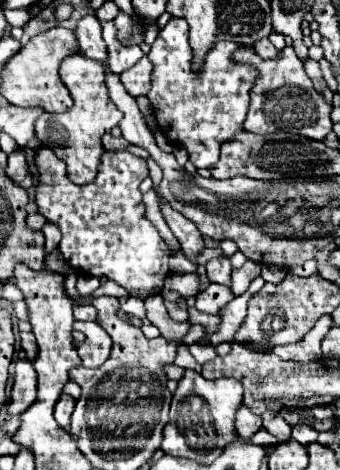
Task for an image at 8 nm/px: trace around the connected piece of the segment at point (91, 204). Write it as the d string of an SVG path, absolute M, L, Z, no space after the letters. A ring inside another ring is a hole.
M41 146L35 154L35 166L39 172L39 182L35 186L35 204L37 212L51 224L57 224L63 238L59 242L59 252L65 258L65 262L83 274L89 276L107 276L109 280L117 282L125 290L163 290L163 282L169 274L169 256L171 250L167 248L165 240L159 236L157 228L145 218L145 204L143 194L139 190L139 184L149 176L147 162L139 156L133 156L131 152L105 152L103 154L103 166L99 168L99 174L95 182L89 184L73 184L67 178L67 166L65 162L55 156L51 148Z

